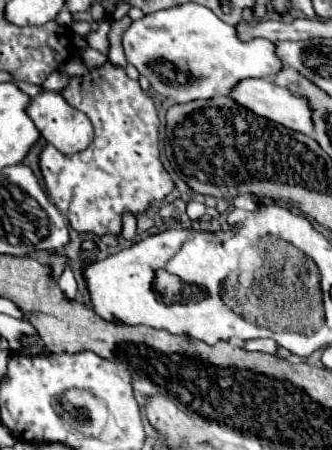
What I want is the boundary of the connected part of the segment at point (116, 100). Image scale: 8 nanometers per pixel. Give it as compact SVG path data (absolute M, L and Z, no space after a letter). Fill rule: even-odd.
M106 61L100 69L90 69L88 75L72 77L68 87L62 91L64 99L82 111L94 125L94 141L90 149L80 151L76 155L64 155L56 147L46 145L40 155L40 169L46 181L46 189L54 205L68 217L72 229L78 233L94 233L98 237L112 233L120 233L120 215L124 211L144 213L148 203L164 199L172 189L172 177L164 171L158 153L158 113L154 101L140 89L138 81L130 79L122 67Z

